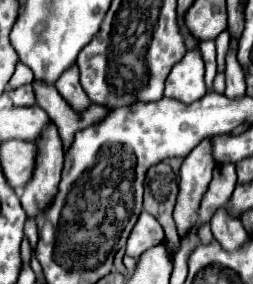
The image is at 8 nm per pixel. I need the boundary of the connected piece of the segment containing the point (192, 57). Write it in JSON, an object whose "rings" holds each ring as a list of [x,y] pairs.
{"rings":[[[192,50],[172,68],[166,80],[164,96],[184,104],[192,104],[200,100],[204,94],[204,60],[200,56],[200,50]]]}

